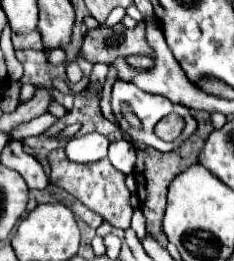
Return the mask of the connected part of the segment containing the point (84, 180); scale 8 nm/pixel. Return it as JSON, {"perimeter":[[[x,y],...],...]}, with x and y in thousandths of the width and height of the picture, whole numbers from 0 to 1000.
{"perimeter":[[[244,567],[201,598],[201,621],[218,636],[218,705],[286,728],[303,751],[346,766],[372,797],[432,820],[440,843],[457,843],[466,858],[483,858],[500,874],[526,874],[526,881],[551,874],[560,820],[568,820],[568,797],[551,782],[560,736],[534,713],[534,667],[509,659],[500,644],[483,644],[466,605],[380,621],[380,628],[338,628],[338,621],[295,613],[269,567]]]}

